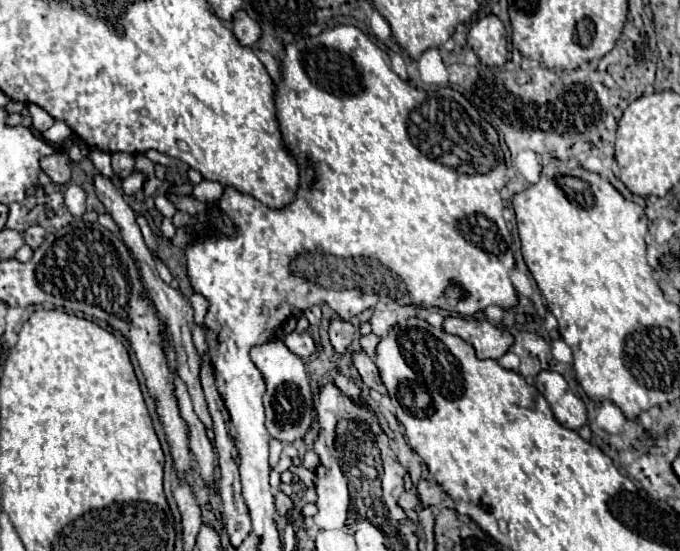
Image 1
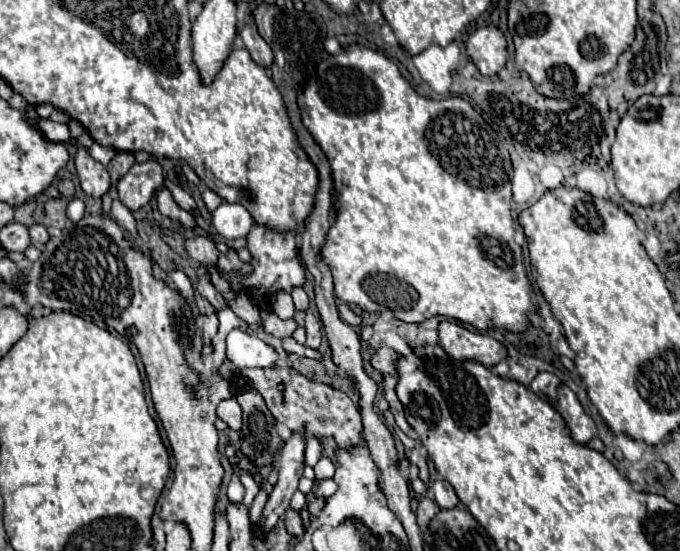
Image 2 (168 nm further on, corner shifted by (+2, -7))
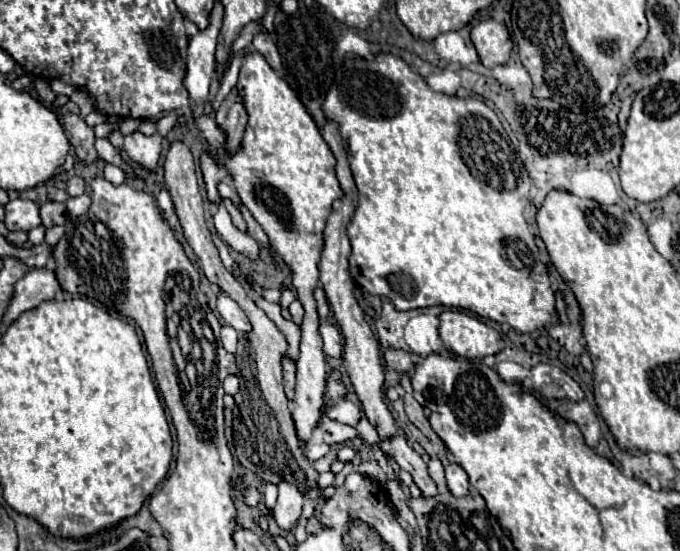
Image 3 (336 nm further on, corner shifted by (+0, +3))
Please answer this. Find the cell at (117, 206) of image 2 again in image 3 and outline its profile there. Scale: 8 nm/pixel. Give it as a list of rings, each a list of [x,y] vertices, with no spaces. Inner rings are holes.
[[[105,163],[104,177],[114,185],[119,185],[125,182],[125,173],[117,166],[112,166],[112,163]]]

